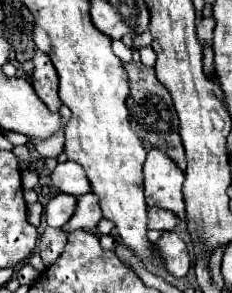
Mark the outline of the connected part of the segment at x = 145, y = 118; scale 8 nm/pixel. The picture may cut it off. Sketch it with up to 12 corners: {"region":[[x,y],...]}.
{"region":[[129,62],[131,128],[181,170],[185,150],[171,96],[143,62]]}

